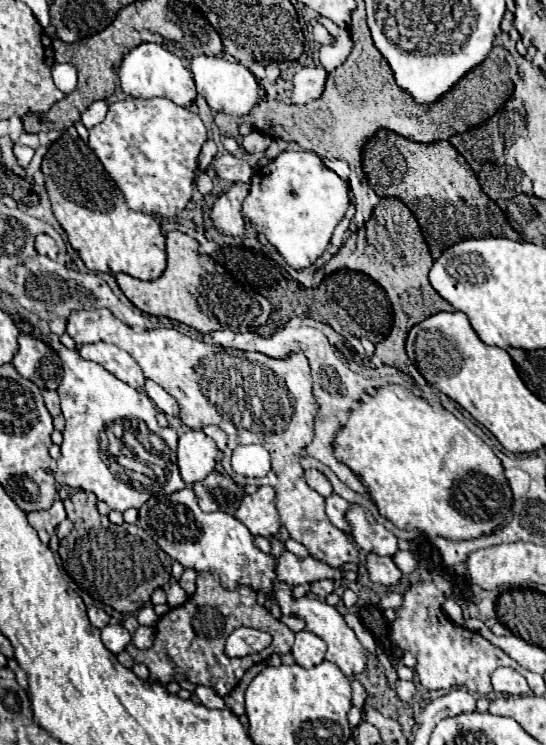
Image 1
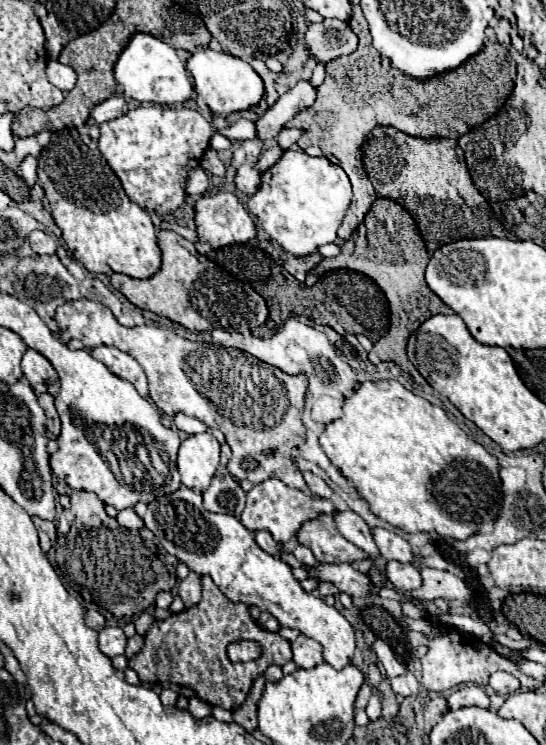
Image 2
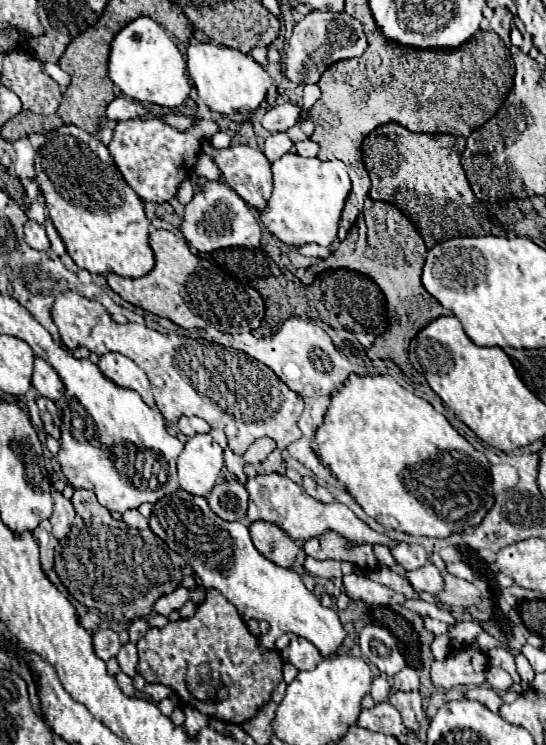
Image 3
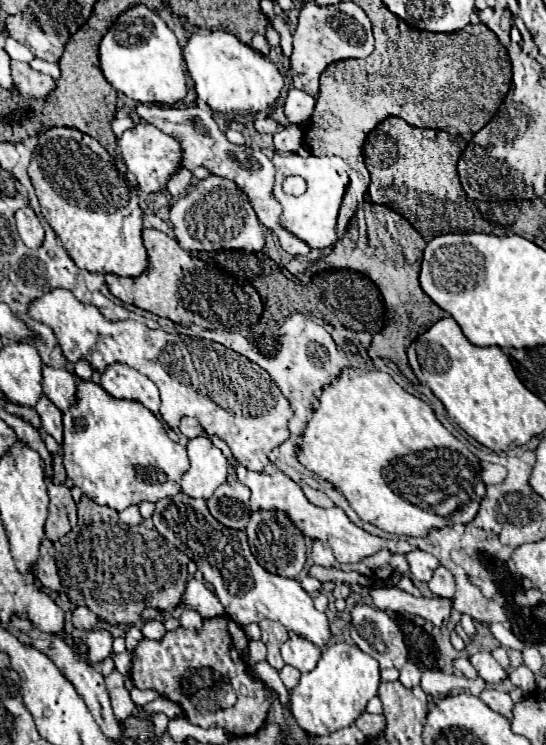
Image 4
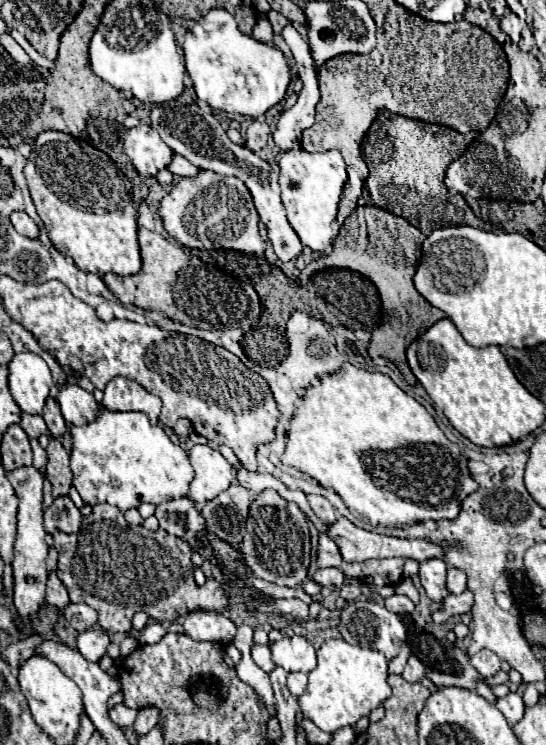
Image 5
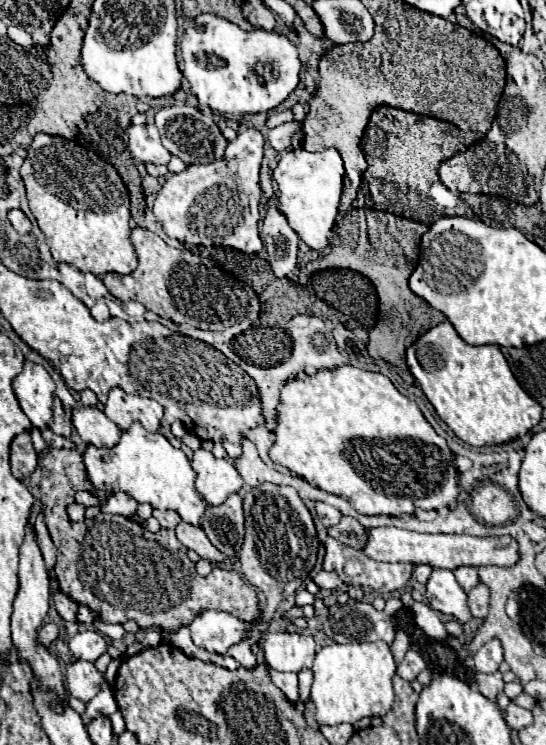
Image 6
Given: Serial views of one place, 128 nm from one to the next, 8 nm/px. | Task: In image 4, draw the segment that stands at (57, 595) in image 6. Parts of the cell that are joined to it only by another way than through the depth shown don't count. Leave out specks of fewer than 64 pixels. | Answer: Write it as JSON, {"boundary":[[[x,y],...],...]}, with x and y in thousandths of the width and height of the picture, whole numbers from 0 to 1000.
{"boundary":[[[81,725],[73,730],[73,746],[70,746],[70,754],[66,754],[66,773],[70,773],[77,787],[103,792],[103,795],[114,795],[106,762],[103,762],[103,754],[99,754],[99,733],[95,733],[92,725]]]}

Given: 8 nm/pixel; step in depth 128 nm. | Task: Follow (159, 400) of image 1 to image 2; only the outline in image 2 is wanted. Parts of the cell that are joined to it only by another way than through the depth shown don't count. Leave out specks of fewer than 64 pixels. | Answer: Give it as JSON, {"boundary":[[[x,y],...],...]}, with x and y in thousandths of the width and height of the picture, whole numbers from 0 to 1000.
{"boundary":[[[322,553],[322,556],[319,556],[319,569],[322,569],[322,574],[326,574],[326,577],[333,577],[333,580],[341,580],[341,583],[385,580],[385,574],[381,574],[381,572],[374,572],[366,564],[348,561],[348,558],[333,556],[333,553]]]}

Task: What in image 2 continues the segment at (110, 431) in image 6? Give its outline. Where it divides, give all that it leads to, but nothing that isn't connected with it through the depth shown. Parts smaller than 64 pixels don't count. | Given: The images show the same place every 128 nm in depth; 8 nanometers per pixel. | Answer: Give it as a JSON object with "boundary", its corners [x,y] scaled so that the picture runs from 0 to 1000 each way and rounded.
{"boundary":[[[51,467],[44,472],[40,481],[40,499],[44,507],[55,513],[55,518],[73,529],[73,526],[88,526],[95,532],[106,529],[110,523],[110,513],[106,513],[106,502],[95,494],[95,489],[66,470]]]}

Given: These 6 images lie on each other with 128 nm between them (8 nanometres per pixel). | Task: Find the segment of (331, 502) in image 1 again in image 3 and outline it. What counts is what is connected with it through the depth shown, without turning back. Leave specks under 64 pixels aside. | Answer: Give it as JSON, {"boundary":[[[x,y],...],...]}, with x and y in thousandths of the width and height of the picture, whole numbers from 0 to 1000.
{"boundary":[[[685,730],[685,741],[689,741],[689,752],[692,752],[696,757],[707,757],[707,760],[722,760],[722,757],[725,757],[725,752],[718,749],[718,744],[714,744],[711,733]]]}

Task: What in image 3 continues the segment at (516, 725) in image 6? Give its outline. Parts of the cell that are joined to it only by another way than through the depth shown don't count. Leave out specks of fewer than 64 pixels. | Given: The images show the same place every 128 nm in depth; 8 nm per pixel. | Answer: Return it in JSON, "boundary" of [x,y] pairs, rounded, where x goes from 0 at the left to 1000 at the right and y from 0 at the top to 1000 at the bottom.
{"boundary":[[[864,921],[864,923],[857,923],[850,929],[850,934],[857,940],[872,940],[872,942],[886,945],[901,956],[912,956],[912,950],[919,948],[919,940],[916,940],[912,929],[901,926],[901,923],[894,923],[894,921]]]}

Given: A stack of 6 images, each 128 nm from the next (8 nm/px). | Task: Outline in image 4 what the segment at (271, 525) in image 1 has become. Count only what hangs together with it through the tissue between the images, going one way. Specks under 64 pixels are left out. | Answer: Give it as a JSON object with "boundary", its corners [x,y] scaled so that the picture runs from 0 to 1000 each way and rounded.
{"boundary":[[[436,623],[432,636],[436,636],[436,644],[447,652],[454,652],[458,660],[462,660],[462,668],[458,668],[458,685],[462,687],[469,687],[469,685],[502,685],[502,687],[527,690],[527,695],[542,703],[542,709],[557,719],[564,719],[571,725],[590,725],[590,728],[604,730],[612,736],[615,752],[626,754],[626,757],[659,754],[663,749],[681,746],[689,738],[700,738],[700,736],[707,736],[707,738],[714,738],[722,744],[744,744],[744,741],[758,738],[758,733],[751,733],[740,725],[707,725],[707,722],[692,722],[692,719],[674,717],[670,711],[656,709],[630,690],[630,685],[619,682],[619,679],[608,679],[608,682],[575,679],[571,674],[564,674],[564,668],[557,666],[553,655],[538,644],[531,644],[524,636],[516,636],[513,631],[502,634],[502,636],[480,636],[480,634],[458,634],[443,623]]]}

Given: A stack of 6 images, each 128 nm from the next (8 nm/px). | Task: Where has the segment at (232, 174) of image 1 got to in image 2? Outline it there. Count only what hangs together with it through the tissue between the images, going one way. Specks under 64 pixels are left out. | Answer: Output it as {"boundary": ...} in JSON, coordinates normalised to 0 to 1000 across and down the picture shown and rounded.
{"boundary":[[[381,201],[377,209],[370,212],[370,220],[366,220],[374,228],[385,228],[392,236],[410,236],[414,234],[414,223],[410,217],[396,209],[392,201]]]}

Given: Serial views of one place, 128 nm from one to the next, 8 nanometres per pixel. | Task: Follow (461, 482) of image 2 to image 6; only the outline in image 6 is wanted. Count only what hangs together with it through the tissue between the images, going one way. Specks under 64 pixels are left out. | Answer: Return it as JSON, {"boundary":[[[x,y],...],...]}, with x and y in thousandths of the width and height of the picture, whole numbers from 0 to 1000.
{"boundary":[[[623,491],[612,497],[586,497],[579,505],[564,505],[560,510],[531,510],[520,515],[516,521],[516,542],[509,545],[509,574],[505,574],[505,593],[495,601],[495,615],[505,623],[524,626],[527,631],[542,634],[546,639],[553,639],[557,644],[564,644],[568,650],[579,650],[582,655],[626,666],[634,671],[641,671],[641,677],[670,693],[736,693],[736,690],[758,690],[766,682],[773,685],[806,685],[806,682],[832,682],[835,679],[835,668],[842,663],[842,652],[839,652],[839,628],[835,628],[835,617],[828,604],[821,601],[817,591],[810,585],[802,585],[795,580],[795,574],[788,572],[788,566],[777,561],[777,556],[769,553],[766,542],[751,534],[744,534],[740,529],[733,529],[722,515],[696,499],[674,499],[674,497],[659,497],[652,491]]]}

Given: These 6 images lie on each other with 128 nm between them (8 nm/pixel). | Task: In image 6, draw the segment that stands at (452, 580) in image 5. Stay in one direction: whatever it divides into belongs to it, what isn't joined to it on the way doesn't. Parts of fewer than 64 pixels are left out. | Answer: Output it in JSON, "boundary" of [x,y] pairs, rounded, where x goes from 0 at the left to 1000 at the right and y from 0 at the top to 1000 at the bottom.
{"boundary":[[[864,760],[835,762],[832,773],[835,773],[839,784],[850,789],[850,795],[861,795],[875,784],[875,770],[872,770],[872,762],[864,762]]]}

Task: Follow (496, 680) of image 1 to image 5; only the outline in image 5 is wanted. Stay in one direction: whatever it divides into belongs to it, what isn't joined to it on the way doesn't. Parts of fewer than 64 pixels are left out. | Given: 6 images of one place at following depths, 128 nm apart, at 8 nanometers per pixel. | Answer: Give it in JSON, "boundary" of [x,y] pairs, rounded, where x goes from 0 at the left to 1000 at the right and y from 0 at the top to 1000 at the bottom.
{"boundary":[[[879,872],[861,883],[861,891],[879,902],[883,910],[897,910],[916,899],[916,883],[905,875]]]}

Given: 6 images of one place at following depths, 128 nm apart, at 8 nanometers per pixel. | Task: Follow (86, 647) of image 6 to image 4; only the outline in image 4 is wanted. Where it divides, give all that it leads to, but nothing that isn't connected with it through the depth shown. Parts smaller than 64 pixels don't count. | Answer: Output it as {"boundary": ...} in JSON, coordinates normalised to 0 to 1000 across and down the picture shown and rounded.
{"boundary":[[[165,846],[154,856],[158,867],[161,867],[161,886],[168,891],[187,889],[190,883],[205,881],[205,851],[198,846]]]}

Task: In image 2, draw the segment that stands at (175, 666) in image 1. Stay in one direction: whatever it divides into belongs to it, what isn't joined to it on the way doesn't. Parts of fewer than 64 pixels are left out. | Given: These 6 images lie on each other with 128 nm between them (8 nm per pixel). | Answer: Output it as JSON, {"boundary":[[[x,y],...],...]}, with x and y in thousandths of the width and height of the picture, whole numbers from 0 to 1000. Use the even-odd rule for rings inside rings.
{"boundary":[[[370,773],[366,779],[370,779],[370,805],[330,824],[315,824],[304,832],[286,832],[264,854],[264,870],[238,883],[234,894],[249,899],[256,915],[264,918],[275,915],[282,918],[286,913],[308,913],[315,918],[355,923],[363,929],[363,937],[385,945],[407,948],[414,953],[429,953],[447,942],[458,918],[476,905],[484,905],[484,899],[498,889],[520,894],[527,886],[535,886],[531,862],[505,848],[491,848],[476,843],[476,838],[458,827],[454,811],[418,811],[421,805],[403,795],[403,789],[388,781],[385,773]],[[443,856],[473,859],[484,875],[473,886],[425,891],[414,881],[414,867],[425,859],[443,859]]]}

